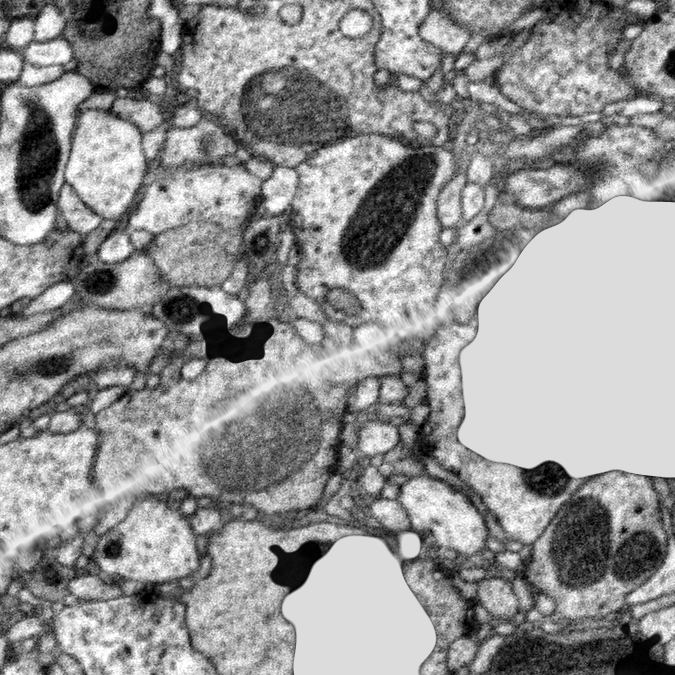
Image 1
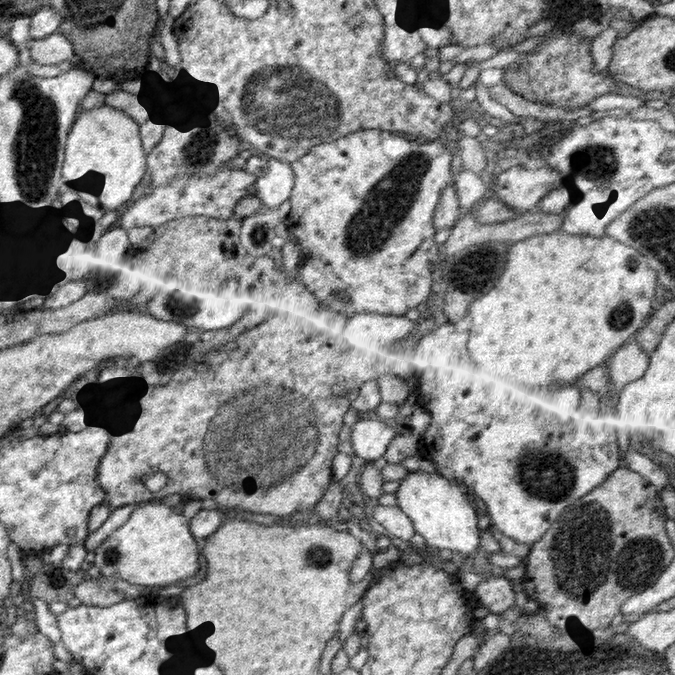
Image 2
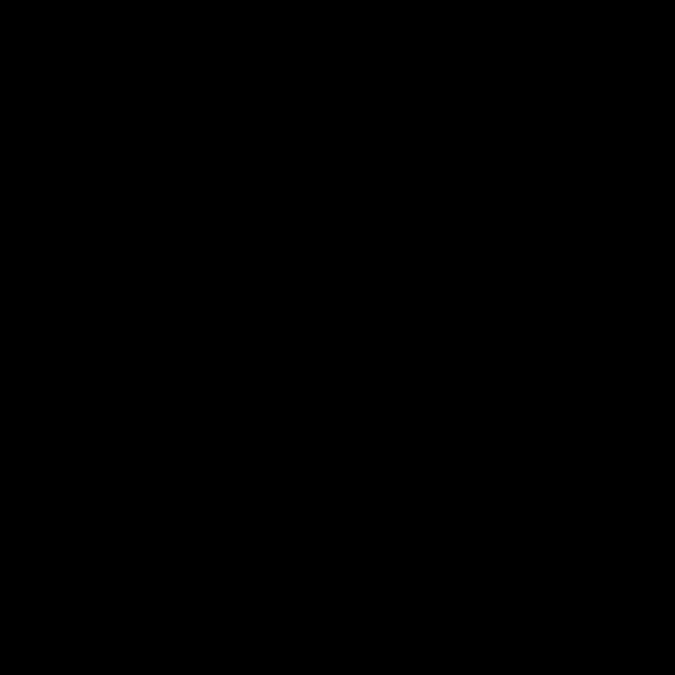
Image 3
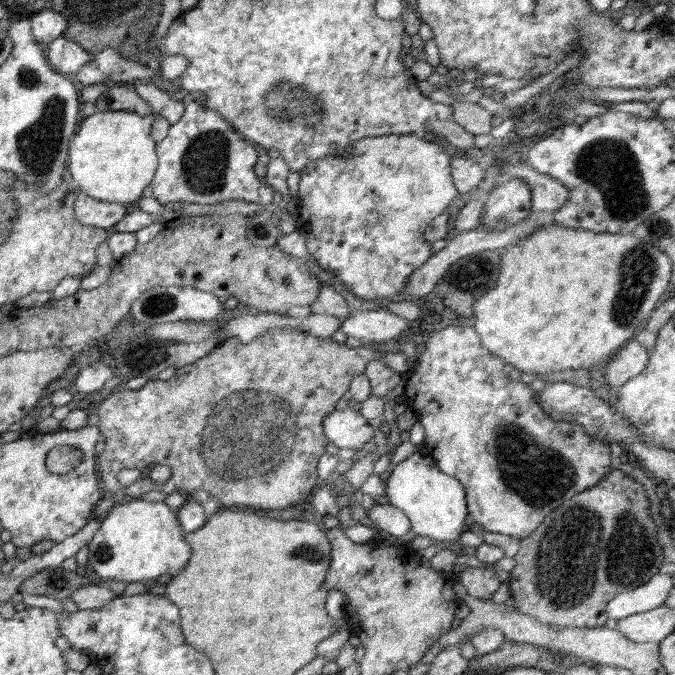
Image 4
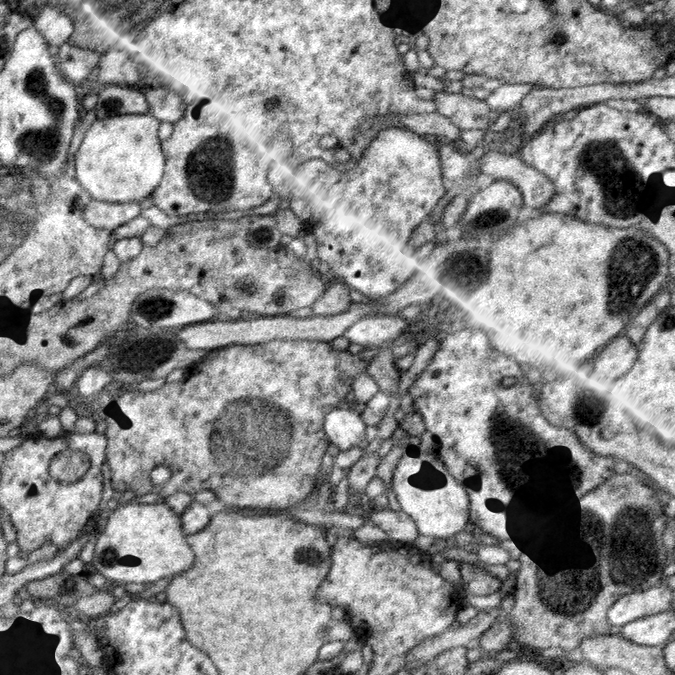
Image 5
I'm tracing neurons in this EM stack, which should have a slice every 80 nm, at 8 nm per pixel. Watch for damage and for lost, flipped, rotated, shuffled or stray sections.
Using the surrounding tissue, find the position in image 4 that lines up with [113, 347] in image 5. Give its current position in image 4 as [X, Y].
[107, 343]

